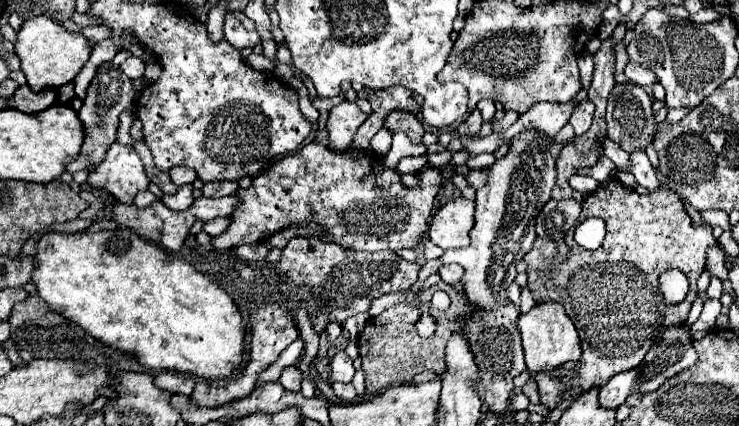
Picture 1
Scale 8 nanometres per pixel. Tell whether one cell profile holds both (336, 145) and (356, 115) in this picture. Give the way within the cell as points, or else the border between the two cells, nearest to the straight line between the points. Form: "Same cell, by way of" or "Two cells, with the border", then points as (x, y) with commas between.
Same cell, by way of (341, 130)

